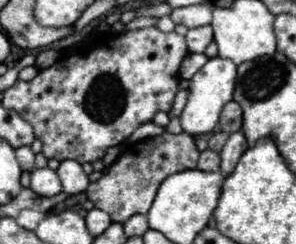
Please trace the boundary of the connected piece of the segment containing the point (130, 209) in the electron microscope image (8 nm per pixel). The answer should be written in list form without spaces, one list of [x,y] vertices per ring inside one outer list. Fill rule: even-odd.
[[[164,132],[162,136],[144,140],[140,144],[134,144],[128,148],[104,174],[98,182],[92,182],[86,190],[88,200],[94,202],[96,208],[110,214],[112,222],[126,222],[134,214],[146,214],[154,202],[156,190],[162,184],[162,180],[170,174],[196,168],[198,164],[198,148],[194,142],[194,136],[182,132],[182,134],[170,134]]]

